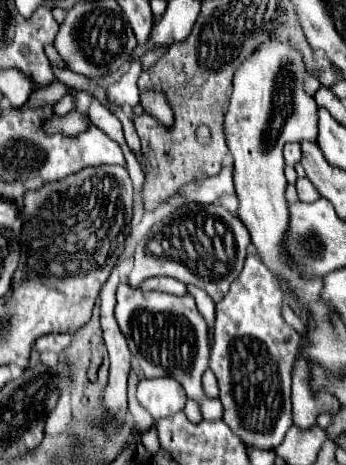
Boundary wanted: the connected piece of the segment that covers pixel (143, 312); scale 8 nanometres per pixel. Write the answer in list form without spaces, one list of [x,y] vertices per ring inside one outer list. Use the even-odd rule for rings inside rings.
[[[121,283],[117,287],[117,305],[115,305],[115,317],[117,323],[127,337],[129,351],[133,359],[139,363],[145,377],[175,377],[187,391],[187,397],[199,399],[203,417],[205,419],[221,419],[223,407],[219,399],[207,399],[203,397],[201,389],[201,375],[209,367],[209,331],[205,325],[205,319],[199,317],[199,311],[195,307],[195,299],[191,295],[167,295],[159,291],[143,291],[143,289],[131,289],[127,283]],[[135,317],[135,339],[133,339],[133,323]]]

